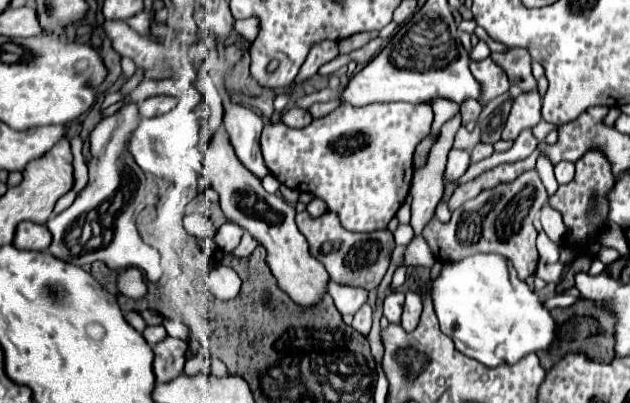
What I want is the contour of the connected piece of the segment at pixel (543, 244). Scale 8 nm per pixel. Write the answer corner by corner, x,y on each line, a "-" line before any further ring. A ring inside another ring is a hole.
538,217
534,219
534,227
536,227
536,231
538,231
536,247
538,247
538,253
540,253
540,261
542,261
542,263
556,263
556,261
558,261
558,255
560,255
560,247
554,245
554,243
548,239
548,235
544,233

